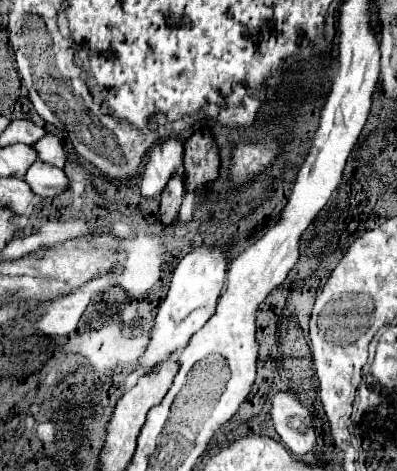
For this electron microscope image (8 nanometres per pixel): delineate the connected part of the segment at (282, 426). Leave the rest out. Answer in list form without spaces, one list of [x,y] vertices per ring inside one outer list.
[[[277,393],[271,403],[273,423],[283,445],[295,455],[313,453],[317,447],[317,433],[311,413],[291,393]]]

